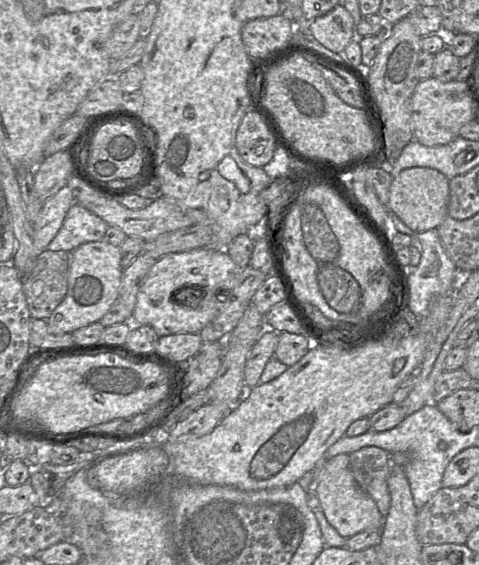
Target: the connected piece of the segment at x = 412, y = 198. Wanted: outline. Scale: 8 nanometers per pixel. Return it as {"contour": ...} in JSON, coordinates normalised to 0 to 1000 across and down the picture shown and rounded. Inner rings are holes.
{"contour":[[[862,296],[839,301],[812,333],[810,372],[864,411],[912,404],[935,382],[937,317],[910,299]]]}

